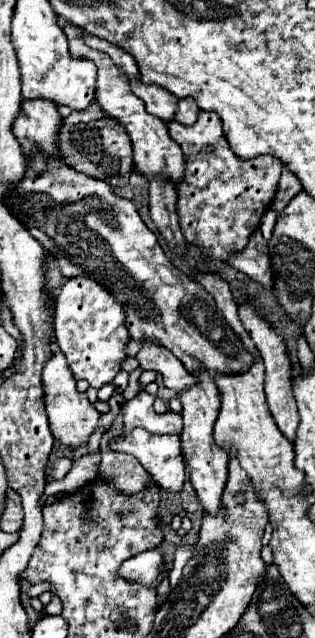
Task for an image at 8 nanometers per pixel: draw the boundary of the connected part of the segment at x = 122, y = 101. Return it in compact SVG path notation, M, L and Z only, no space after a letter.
M64 25L64 33L68 37L68 43L70 43L70 53L74 57L84 57L84 59L92 59L96 61L96 67L98 67L98 81L96 81L96 101L100 103L100 107L110 115L110 117L116 117L128 131L130 135L130 141L134 145L134 165L138 167L140 173L144 173L148 179L154 177L156 173L164 173L168 175L174 183L180 181L182 177L182 171L184 171L184 155L182 155L182 149L176 145L176 141L172 141L172 137L168 135L168 127L164 121L160 121L158 117L152 117L146 113L144 109L144 103L132 95L130 91L130 85L128 85L128 79L124 77L124 73L114 67L112 59L106 55L106 53L100 53L100 51L94 51L94 49L88 49L84 45L84 41L80 41L80 33L82 29L74 27L74 25Z

